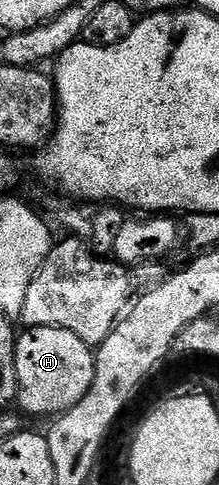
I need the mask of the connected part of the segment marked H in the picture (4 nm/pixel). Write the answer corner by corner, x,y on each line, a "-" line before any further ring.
29,327
16,337
16,397
19,410
28,415
52,415
59,417
69,411
94,385
96,352
82,337
70,333
70,329
53,327

